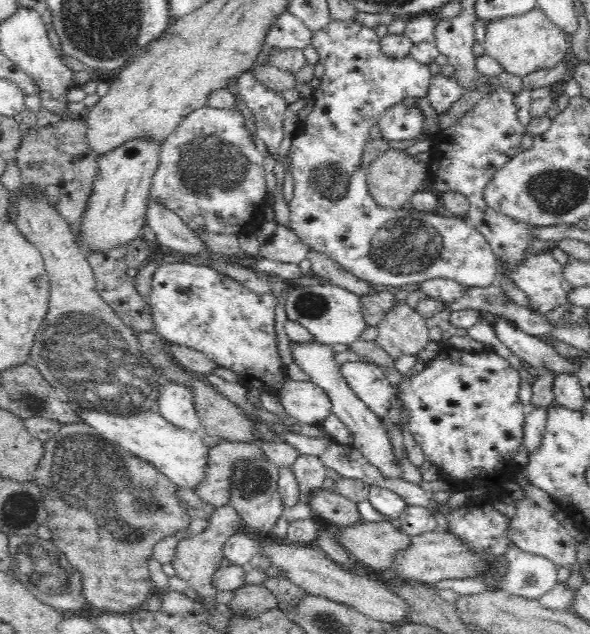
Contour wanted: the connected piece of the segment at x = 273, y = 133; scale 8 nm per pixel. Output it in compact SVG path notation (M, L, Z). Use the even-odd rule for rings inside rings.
M246 70L238 78L238 86L240 86L240 96L252 110L258 140L262 140L262 144L270 154L276 152L278 144L282 142L284 114L290 104L284 100L282 92L262 84L252 70Z

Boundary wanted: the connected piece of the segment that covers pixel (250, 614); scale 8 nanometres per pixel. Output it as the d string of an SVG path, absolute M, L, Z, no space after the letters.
M242 584L232 592L232 600L226 604L226 614L232 616L240 616L240 618L260 618L262 614L276 610L278 608L278 600L272 592L268 592L262 586L256 584Z

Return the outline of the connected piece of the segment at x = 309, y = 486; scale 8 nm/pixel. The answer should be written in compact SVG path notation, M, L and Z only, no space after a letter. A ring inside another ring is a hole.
M300 454L296 458L296 462L292 464L292 470L294 470L294 476L298 478L298 484L300 484L302 502L310 504L310 492L320 490L324 478L326 478L326 470L328 470L326 464L318 456Z

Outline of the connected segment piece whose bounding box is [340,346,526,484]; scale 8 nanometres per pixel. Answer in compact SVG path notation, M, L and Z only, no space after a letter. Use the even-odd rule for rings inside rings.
M444 346L424 372L404 376L398 386L390 386L374 364L350 362L340 368L356 396L382 418L384 430L396 426L402 434L408 432L420 446L426 462L438 466L450 484L458 484L458 480L486 480L490 478L488 470L506 472L524 444L526 408L520 402L522 376L498 352L468 354Z

